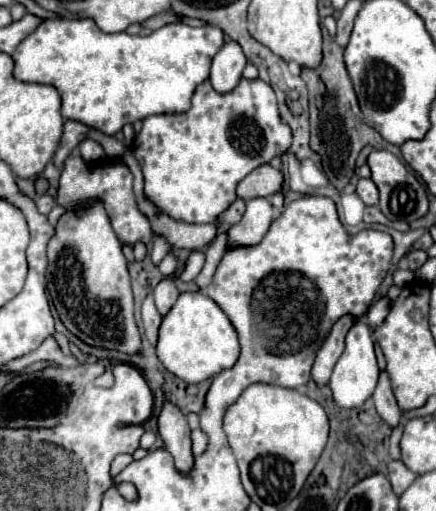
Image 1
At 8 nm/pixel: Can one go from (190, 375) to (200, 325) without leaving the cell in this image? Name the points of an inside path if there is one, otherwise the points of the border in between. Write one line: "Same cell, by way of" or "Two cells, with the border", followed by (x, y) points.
Same cell, by way of (194, 350)

